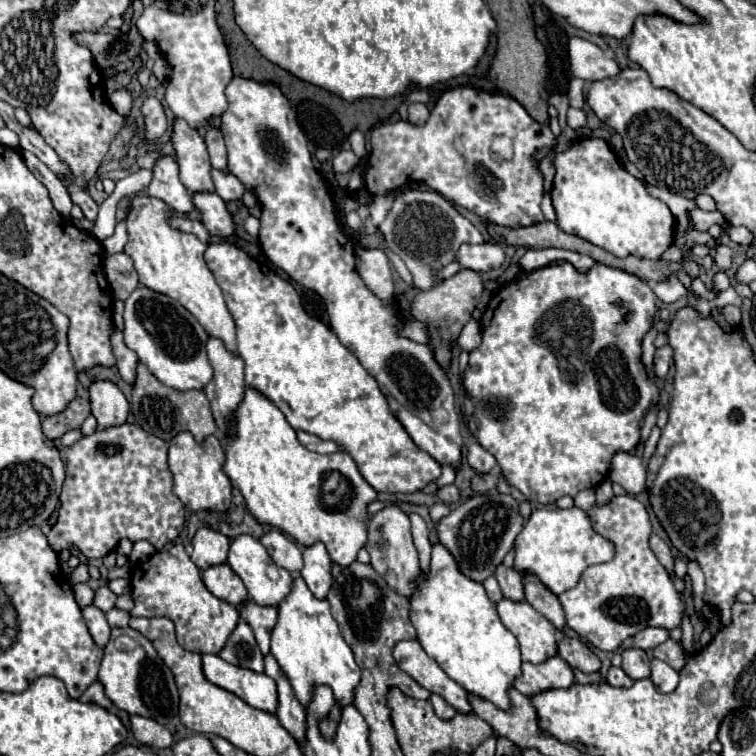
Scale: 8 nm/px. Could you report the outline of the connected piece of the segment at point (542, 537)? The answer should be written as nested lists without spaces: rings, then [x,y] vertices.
[[[582,508],[568,510],[534,510],[526,520],[524,530],[516,538],[516,558],[514,568],[518,572],[536,574],[556,596],[574,588],[580,574],[594,564],[610,562],[614,558],[614,544],[598,534],[592,526],[592,518]]]

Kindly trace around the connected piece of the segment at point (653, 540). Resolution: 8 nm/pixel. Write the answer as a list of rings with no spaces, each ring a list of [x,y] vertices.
[[[652,534],[652,536],[650,536],[650,546],[652,546],[652,550],[654,550],[656,558],[662,562],[662,566],[668,570],[670,578],[676,578],[676,574],[674,574],[674,560],[672,560],[670,546],[668,546],[664,540],[660,540],[656,534]]]

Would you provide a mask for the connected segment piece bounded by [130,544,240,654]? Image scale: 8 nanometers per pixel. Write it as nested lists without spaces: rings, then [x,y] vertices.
[[[172,544],[170,548],[156,552],[134,568],[132,598],[136,604],[130,610],[130,616],[170,618],[176,626],[176,638],[180,646],[190,652],[218,654],[240,620],[236,606],[208,592],[198,566],[190,560],[182,544]]]

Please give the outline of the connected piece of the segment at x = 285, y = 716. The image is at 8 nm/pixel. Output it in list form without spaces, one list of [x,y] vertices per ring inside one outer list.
[[[268,652],[264,656],[266,662],[266,674],[276,682],[278,686],[278,710],[276,716],[280,724],[302,744],[304,742],[304,728],[306,728],[306,708],[298,702],[288,678],[284,676],[282,668],[274,660],[274,656]]]

